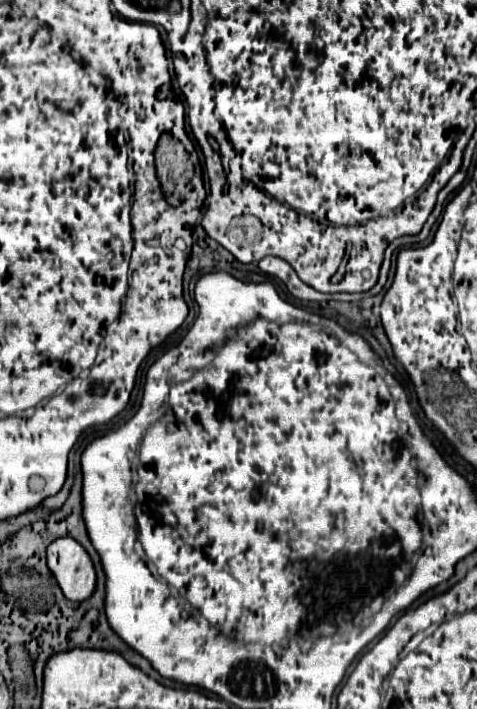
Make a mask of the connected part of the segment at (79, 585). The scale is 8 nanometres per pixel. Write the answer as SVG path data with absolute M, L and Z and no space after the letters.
M58 538L48 546L48 568L64 596L72 602L88 600L96 590L96 570L86 550L72 538Z

